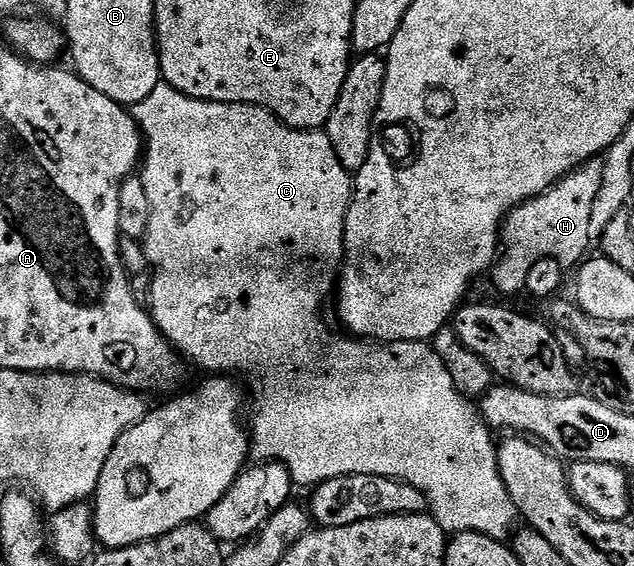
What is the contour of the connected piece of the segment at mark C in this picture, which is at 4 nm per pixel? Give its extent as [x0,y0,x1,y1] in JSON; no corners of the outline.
[132,82,516,541]

